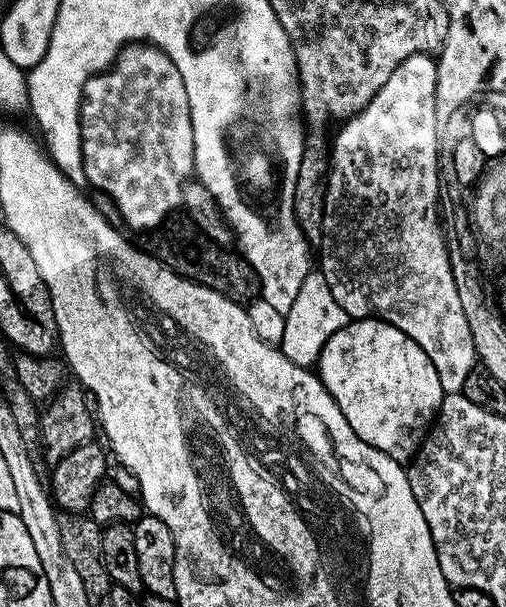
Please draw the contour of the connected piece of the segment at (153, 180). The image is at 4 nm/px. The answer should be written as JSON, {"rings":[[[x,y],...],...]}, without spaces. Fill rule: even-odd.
{"rings":[[[136,42],[126,45],[119,50],[114,64],[110,68],[97,73],[85,82],[83,91],[83,105],[81,106],[81,154],[83,155],[84,173],[87,184],[92,189],[109,194],[123,216],[123,224],[131,228],[147,228],[154,230],[164,223],[172,214],[180,211],[183,202],[183,187],[192,179],[194,173],[194,140],[193,123],[189,112],[189,94],[177,66],[161,48],[154,47],[146,42]]]}

